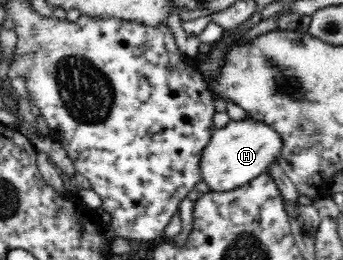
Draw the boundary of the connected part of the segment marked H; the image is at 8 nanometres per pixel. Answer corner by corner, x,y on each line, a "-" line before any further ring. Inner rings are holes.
249,116
244,120
230,121
223,128
215,129
209,144
202,150
199,163
202,181
214,192
230,192
247,184
266,172
273,161
280,157
283,141
281,135
265,123
255,121

